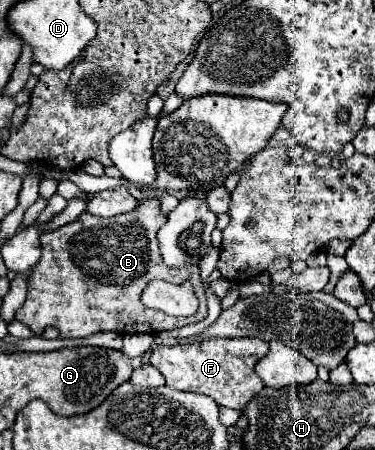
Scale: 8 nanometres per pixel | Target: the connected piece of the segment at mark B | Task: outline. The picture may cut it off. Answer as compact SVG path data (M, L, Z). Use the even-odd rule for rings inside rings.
M146 198L140 200L140 206L128 214L100 218L84 212L74 222L54 232L44 232L40 236L42 256L32 268L28 296L16 312L16 320L26 324L34 334L42 334L48 326L52 326L58 330L60 338L84 338L96 332L156 334L202 322L208 314L204 286L200 282L200 266L190 266L190 272L176 272L176 268L164 266L156 238L164 222L166 216L160 212L160 200ZM152 278L172 284L190 280L200 302L198 312L188 318L176 318L160 310L146 308L140 302L140 294Z

